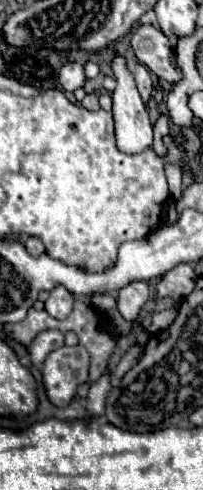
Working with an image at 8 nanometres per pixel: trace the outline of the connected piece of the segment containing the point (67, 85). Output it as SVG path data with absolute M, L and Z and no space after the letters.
M65 63L59 69L57 79L59 79L59 83L61 83L61 87L65 91L75 91L77 87L83 87L83 83L85 83L83 65L79 65L79 63Z

